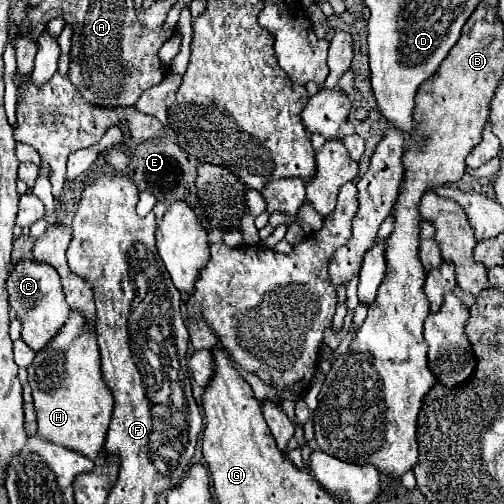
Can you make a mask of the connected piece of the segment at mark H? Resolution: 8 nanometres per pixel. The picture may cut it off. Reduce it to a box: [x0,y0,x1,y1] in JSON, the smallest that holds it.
[28,309,114,459]

